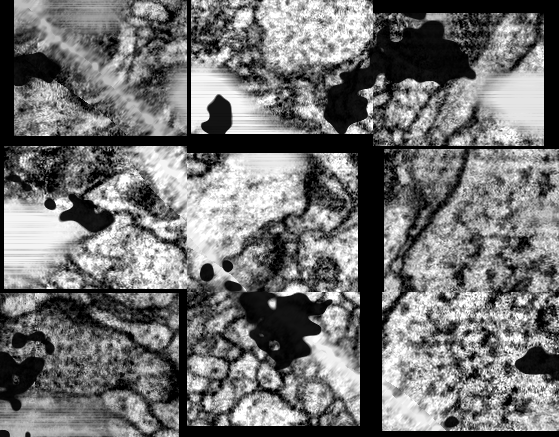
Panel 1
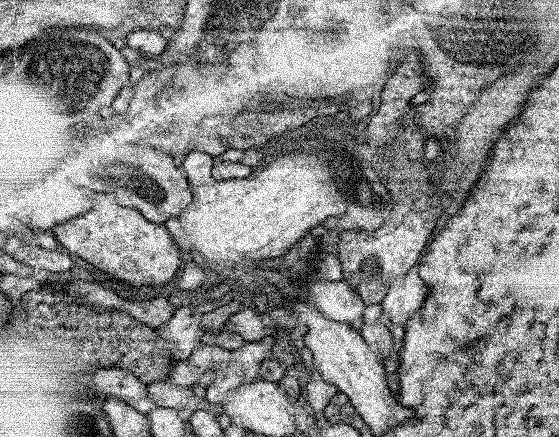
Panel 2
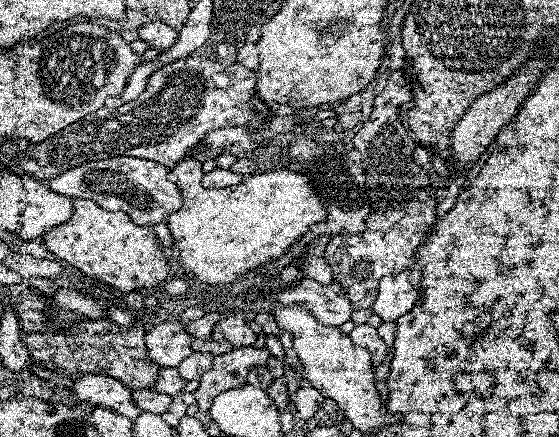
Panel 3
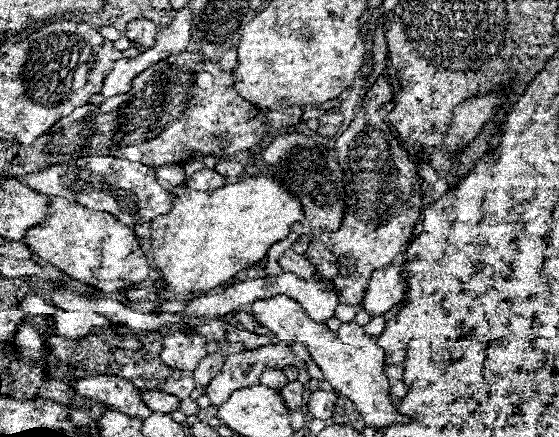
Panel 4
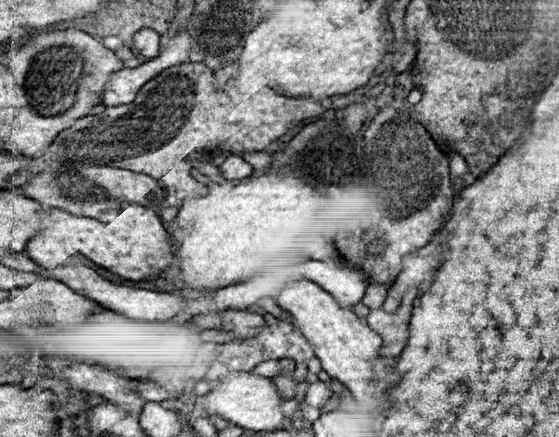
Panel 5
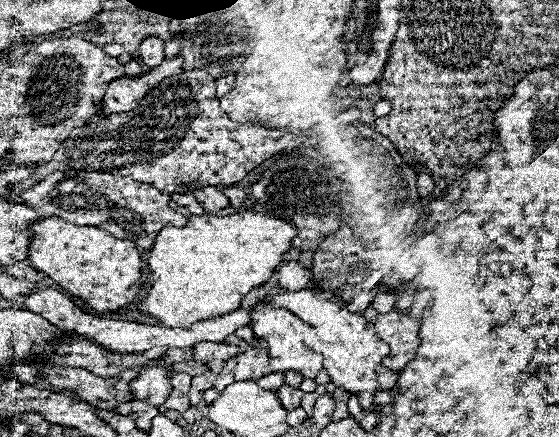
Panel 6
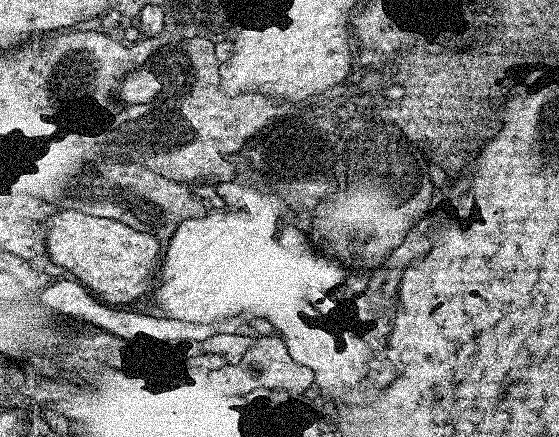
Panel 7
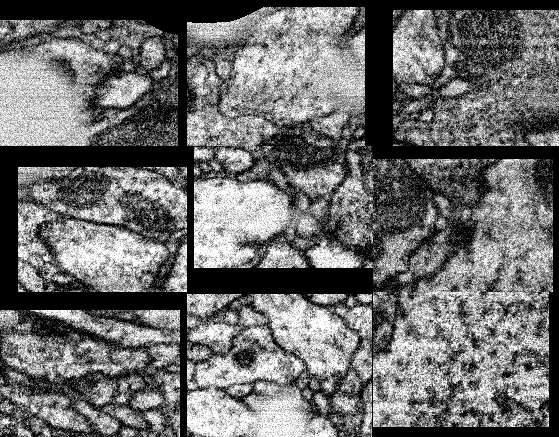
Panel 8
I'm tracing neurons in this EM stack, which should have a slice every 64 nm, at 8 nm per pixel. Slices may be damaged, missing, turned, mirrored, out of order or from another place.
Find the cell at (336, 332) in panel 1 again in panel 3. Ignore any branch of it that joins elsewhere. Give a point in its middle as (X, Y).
(365, 337)

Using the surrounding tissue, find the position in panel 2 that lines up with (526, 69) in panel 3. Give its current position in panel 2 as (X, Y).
(536, 63)

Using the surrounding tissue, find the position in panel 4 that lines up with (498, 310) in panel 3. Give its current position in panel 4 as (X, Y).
(482, 310)

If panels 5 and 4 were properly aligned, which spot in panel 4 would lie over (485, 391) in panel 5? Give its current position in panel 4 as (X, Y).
(488, 402)

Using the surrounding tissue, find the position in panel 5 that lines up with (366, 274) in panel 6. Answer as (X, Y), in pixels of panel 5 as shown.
(387, 244)

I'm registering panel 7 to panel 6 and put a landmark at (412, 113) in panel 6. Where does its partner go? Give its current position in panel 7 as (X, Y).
(423, 99)

